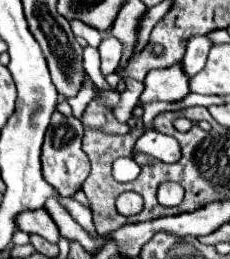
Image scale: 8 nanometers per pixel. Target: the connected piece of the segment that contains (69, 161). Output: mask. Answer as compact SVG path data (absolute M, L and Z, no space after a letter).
M55 111L51 117L51 125L45 133L41 163L43 163L43 177L65 197L71 197L89 175L89 159L81 149L81 139L83 139L81 121L75 117L65 117L59 111Z

